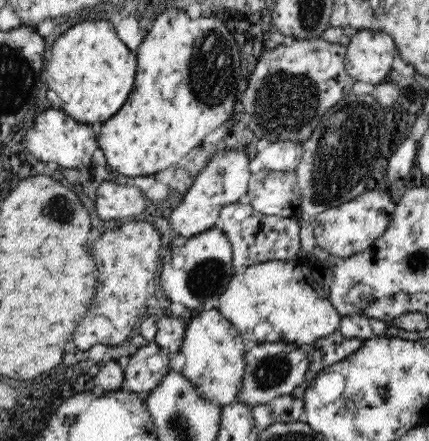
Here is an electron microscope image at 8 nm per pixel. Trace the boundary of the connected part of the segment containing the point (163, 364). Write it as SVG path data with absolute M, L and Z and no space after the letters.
M149 342L127 358L126 388L134 393L154 390L168 372L168 356L158 344Z

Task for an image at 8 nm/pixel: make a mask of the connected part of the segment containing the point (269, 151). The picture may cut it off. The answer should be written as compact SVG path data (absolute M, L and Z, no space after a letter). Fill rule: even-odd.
M275 142L269 143L263 151L256 153L253 161L250 161L250 173L255 174L262 168L272 169L275 171L292 170L299 164L301 155L301 144L297 142ZM255 164L260 164L260 167L255 167ZM253 169L253 171L252 171ZM258 170L258 171L255 171Z

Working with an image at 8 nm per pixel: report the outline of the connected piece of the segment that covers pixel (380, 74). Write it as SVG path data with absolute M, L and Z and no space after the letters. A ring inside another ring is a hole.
M357 30L352 35L346 46L344 65L352 78L375 86L388 79L398 50L388 34L368 30Z

